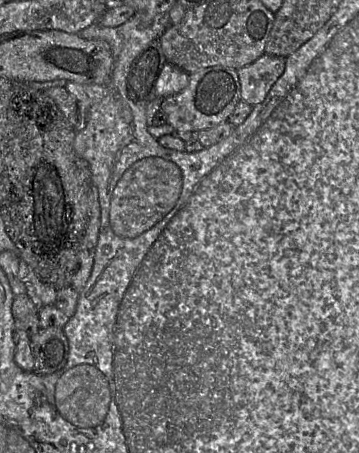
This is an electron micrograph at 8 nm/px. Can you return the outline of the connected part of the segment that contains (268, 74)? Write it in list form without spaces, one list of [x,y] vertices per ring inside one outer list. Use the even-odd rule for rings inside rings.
[[[264,53],[253,63],[237,69],[242,101],[251,106],[261,103],[283,74],[285,59]]]

